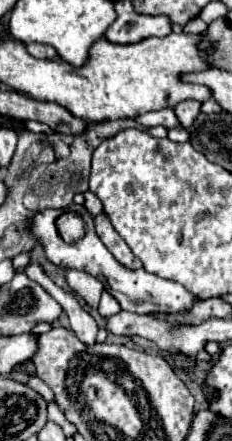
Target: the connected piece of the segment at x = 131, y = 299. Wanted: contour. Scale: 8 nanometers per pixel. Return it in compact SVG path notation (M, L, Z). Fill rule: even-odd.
M47 209L47 211L39 211L39 215L31 215L31 219L27 219L27 233L35 235L35 239L43 245L45 249L45 257L55 263L57 267L63 269L81 269L87 271L95 277L99 277L103 283L109 283L109 293L119 301L121 309L131 311L131 313L141 313L141 315L151 315L157 311L163 313L177 313L183 309L189 309L195 301L195 295L189 293L185 287L181 287L175 281L167 281L161 279L157 275L147 273L145 269L125 269L123 265L119 265L113 255L107 251L107 247L101 243L101 239L95 233L95 223L93 219L87 217L87 233L85 237L77 243L77 245L67 245L55 227L55 219L61 215L61 211L55 209Z

